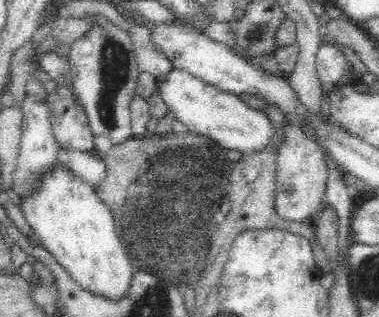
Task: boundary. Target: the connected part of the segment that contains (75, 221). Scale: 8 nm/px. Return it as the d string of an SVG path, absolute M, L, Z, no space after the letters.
M60 165L40 185L24 202L17 202L35 233L36 243L44 246L82 289L110 301L122 300L130 291L133 267L116 233L114 217L96 196L94 186Z

